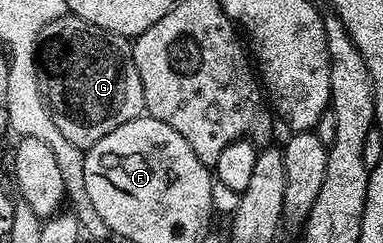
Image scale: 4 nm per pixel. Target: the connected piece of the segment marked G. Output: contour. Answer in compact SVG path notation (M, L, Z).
M66 16L59 20L51 20L51 24L47 24L47 28L43 28L39 43L39 69L37 75L41 81L41 95L44 96L45 102L49 106L49 115L55 120L59 132L63 132L64 138L71 140L71 144L75 144L80 150L88 150L103 136L107 136L107 132L115 132L115 128L119 128L119 124L127 124L146 113L145 101L143 100L143 80L139 80L139 68L135 68L130 39L124 38L121 34L112 34L110 30L99 28L82 18Z

